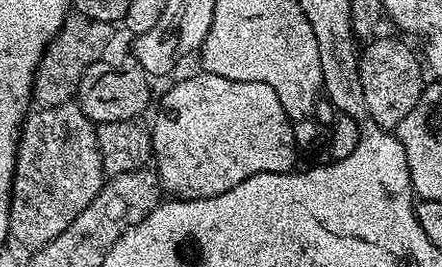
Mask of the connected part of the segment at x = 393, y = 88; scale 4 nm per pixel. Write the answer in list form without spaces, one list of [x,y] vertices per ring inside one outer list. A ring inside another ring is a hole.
[[[377,35],[365,45],[368,46],[359,50],[359,61],[367,110],[378,127],[392,131],[398,123],[402,123],[402,119],[406,119],[406,115],[410,115],[410,111],[421,104],[426,73],[417,50],[415,53],[406,42],[396,37]]]

